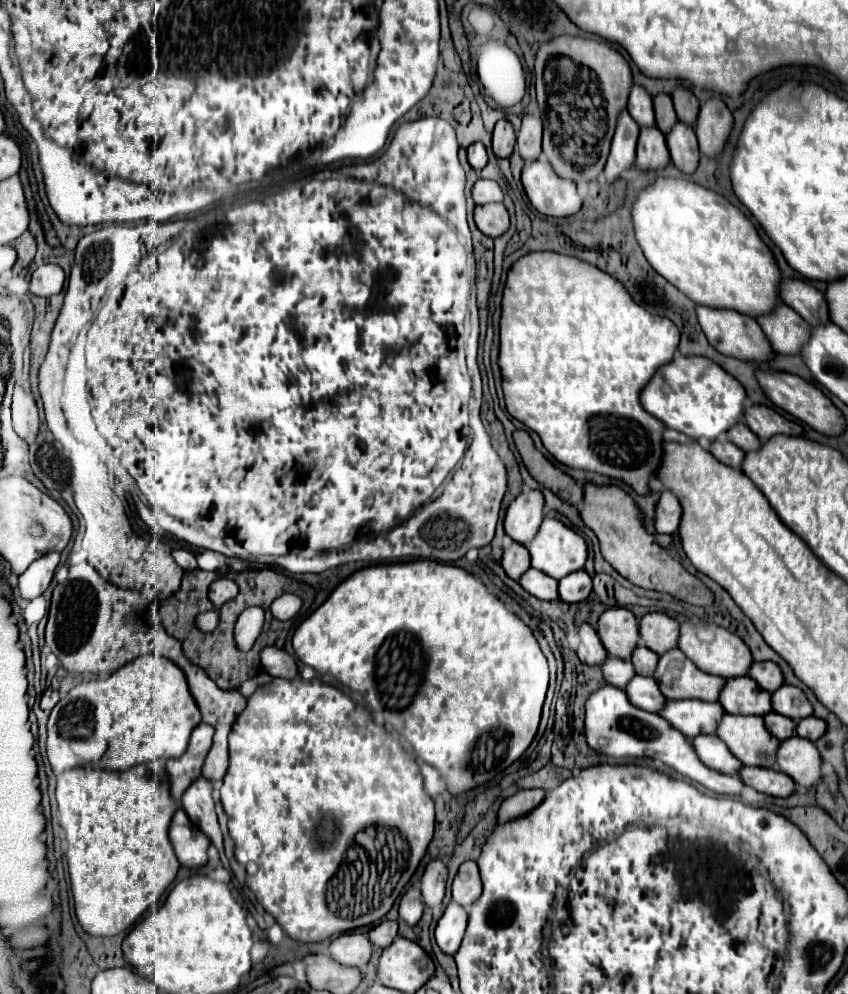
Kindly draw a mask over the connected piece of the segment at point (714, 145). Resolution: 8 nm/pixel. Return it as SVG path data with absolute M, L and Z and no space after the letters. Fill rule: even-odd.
M712 96L700 106L694 130L696 130L702 154L716 156L722 150L732 130L732 112L720 100L720 96Z

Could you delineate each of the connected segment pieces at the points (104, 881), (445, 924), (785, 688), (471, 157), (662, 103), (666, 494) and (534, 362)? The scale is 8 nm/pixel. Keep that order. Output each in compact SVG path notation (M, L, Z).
M158 762L138 764L124 772L76 768L58 776L56 800L60 812L60 826L66 832L66 860L74 896L74 910L80 926L90 936L116 936L128 930L136 918L152 904L158 903L164 890L176 878L180 867L172 844L168 840L168 826L176 812L168 790L168 776Z
M450 902L448 908L444 910L442 918L438 920L438 926L434 932L436 944L440 946L440 950L444 954L450 954L450 956L456 954L456 950L462 944L464 932L466 932L466 922L468 922L466 910L462 906L458 906L456 902Z
M782 684L776 692L772 692L770 702L772 702L774 712L794 718L794 720L800 720L812 714L812 706L806 694L800 688L790 686L790 684Z
M474 142L472 146L468 146L468 162L474 170L482 170L488 162L488 154L486 154L486 146L482 142Z
M656 94L654 96L654 114L656 114L656 126L668 134L668 130L676 124L678 116L672 106L672 98L668 94Z
M664 490L656 506L656 530L660 534L678 536L680 522L682 522L682 506L670 490Z
M530 252L512 264L508 278L506 278L506 286L504 286L504 298L502 298L498 364L502 370L502 390L504 390L506 410L510 412L510 416L514 416L522 424L526 424L530 430L534 430L540 436L544 448L560 464L566 464L566 466L578 468L578 470L596 472L596 474L608 476L612 480L622 480L636 494L648 496L652 492L652 488L648 486L650 478L656 476L656 472L660 470L662 460L664 460L664 430L666 430L666 426L642 408L640 392L644 390L644 384L648 384L652 380L652 376L656 374L656 370L660 366L672 362L672 356L678 350L678 342L680 342L680 334L678 334L676 326L672 324L672 320L656 316L648 310L644 310L642 306L638 306L636 302L632 302L630 294L612 276L608 276L602 270L596 270L592 264L580 262L578 258L572 258L572 256L562 256L556 252Z

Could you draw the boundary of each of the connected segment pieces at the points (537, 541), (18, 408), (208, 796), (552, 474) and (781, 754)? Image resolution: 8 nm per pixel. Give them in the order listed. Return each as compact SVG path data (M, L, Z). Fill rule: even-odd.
M544 518L538 534L528 544L528 552L532 568L556 580L584 568L588 556L584 538L554 518Z
M14 390L12 398L12 428L26 442L34 442L38 434L38 408L30 392Z
M196 778L196 782L190 784L190 788L182 796L182 806L192 820L196 828L200 828L210 842L218 848L222 860L224 860L224 848L222 848L222 830L218 826L214 800L212 800L212 784L206 778Z
M516 430L514 442L522 456L522 462L526 464L526 468L534 480L538 480L542 486L550 488L560 500L564 500L568 504L572 504L572 506L582 504L582 488L568 474L564 474L550 460L546 460L542 456L542 452L536 450L528 432Z
M792 736L780 742L776 762L784 774L802 786L812 786L820 780L820 754L814 742Z

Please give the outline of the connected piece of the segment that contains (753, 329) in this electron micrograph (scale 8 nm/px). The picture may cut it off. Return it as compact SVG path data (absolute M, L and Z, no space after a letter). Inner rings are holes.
M694 306L696 318L700 322L700 328L704 330L708 342L722 354L726 356L736 356L742 360L760 360L766 362L772 358L772 346L770 342L764 338L764 332L760 330L760 326L756 324L756 320L748 314L740 314L736 310L726 310L726 308L710 308L710 306Z

